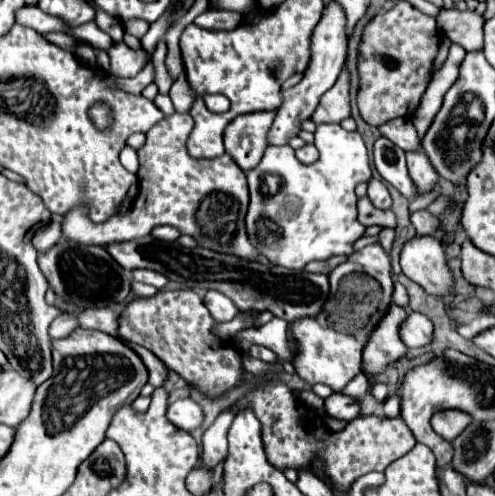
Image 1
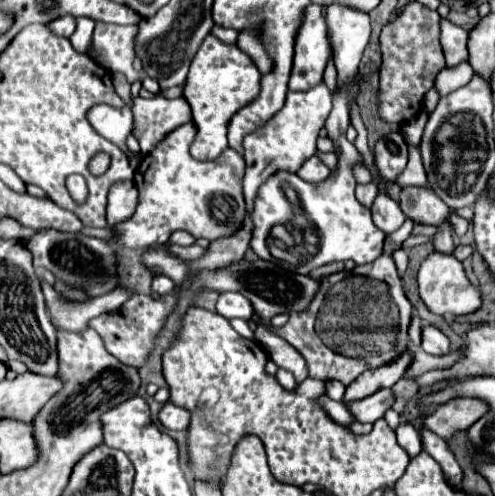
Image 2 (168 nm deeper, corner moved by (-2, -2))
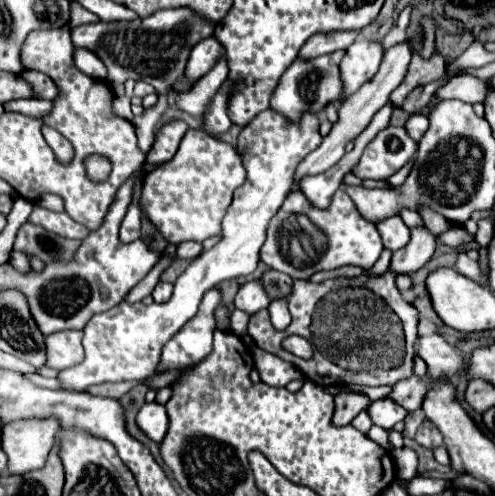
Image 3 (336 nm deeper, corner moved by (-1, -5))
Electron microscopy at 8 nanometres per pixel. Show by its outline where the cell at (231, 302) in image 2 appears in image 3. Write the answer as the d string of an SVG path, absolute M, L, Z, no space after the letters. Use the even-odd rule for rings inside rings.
M249 280L245 282L237 296L235 296L235 308L245 310L247 314L255 314L269 306L269 296L265 296L265 288L261 288L261 280Z

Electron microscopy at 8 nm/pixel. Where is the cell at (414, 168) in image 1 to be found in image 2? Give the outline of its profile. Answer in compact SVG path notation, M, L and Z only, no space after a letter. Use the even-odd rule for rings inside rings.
M402 187L400 209L414 223L440 225L450 213L448 205L430 187Z

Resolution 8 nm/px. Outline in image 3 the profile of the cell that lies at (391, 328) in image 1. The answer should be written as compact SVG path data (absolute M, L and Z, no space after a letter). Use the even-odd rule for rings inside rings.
M347 392L347 394L339 394L335 398L335 412L333 412L333 424L337 426L345 426L351 424L351 420L369 406L369 398L363 394L355 394L355 392Z

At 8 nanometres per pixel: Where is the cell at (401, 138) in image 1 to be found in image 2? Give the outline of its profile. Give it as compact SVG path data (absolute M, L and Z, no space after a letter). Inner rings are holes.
M408 145L408 153L410 153L410 163L402 171L402 175L396 179L396 183L400 187L406 187L406 185L428 185L426 171L424 171L424 165L422 165L422 157L420 157L418 147Z

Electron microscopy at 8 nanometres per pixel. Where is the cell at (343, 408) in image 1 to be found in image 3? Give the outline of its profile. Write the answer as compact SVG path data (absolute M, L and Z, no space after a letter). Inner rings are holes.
M381 398L381 400L375 400L369 406L369 416L371 416L373 424L377 424L377 426L381 426L385 430L391 430L397 422L403 422L405 420L407 412L405 412L405 408L401 408L393 400Z

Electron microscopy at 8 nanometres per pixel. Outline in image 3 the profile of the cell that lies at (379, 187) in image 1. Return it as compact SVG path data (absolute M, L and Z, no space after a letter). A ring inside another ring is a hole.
M393 216L393 218L387 218L387 220L379 222L377 230L381 234L383 246L391 252L397 252L397 250L405 248L405 244L409 242L409 228L405 226L405 222L399 216Z

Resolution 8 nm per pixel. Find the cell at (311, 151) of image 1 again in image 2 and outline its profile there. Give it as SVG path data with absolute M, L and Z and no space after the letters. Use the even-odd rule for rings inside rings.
M314 155L314 157L310 157L310 159L304 161L304 165L298 169L298 175L300 175L304 181L314 181L314 183L318 183L318 181L322 181L322 179L326 179L326 177L330 175L330 169Z

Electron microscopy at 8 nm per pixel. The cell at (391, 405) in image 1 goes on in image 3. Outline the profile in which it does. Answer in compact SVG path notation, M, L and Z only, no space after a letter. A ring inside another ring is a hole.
M401 448L401 450L393 450L393 464L397 468L397 480L411 480L417 476L417 454L415 450L409 448Z

